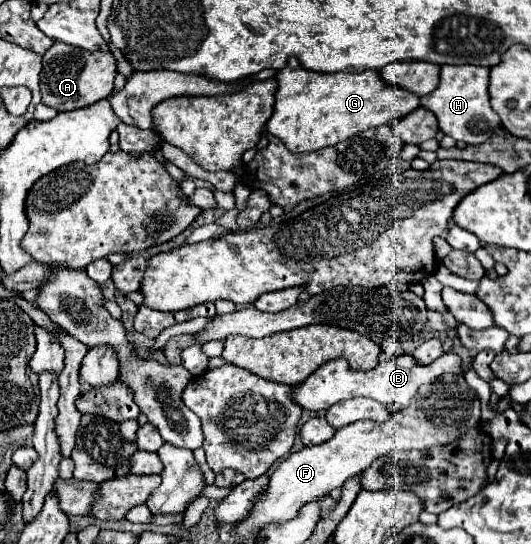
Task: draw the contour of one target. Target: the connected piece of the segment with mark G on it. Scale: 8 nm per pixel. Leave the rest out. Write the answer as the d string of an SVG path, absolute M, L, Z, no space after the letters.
M289 58L289 64L279 70L275 78L279 88L275 92L275 108L267 122L267 132L277 136L293 154L335 146L357 132L391 124L419 108L419 98L387 84L375 70L359 74L317 74L303 68L297 58Z

